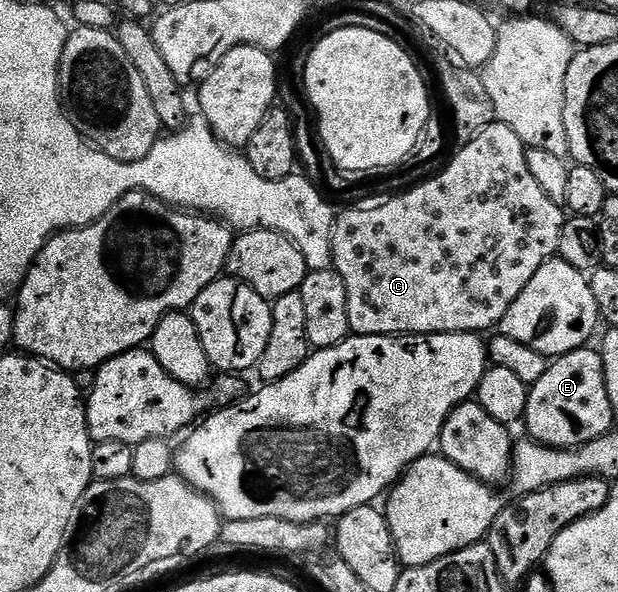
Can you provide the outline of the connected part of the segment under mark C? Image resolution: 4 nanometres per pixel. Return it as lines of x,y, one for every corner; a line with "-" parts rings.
495,120
490,127
481,131
473,141
461,144
460,150
452,157
452,162
437,177
421,183
417,189
404,193
401,197
392,197
373,209
348,209
332,222
332,268
342,275
342,283
346,283
346,311
348,327
353,334
382,335
394,337
406,333
478,333
484,329
495,330
506,311
522,295
526,283
534,279
534,271
542,267
542,263
553,260
560,252
560,240
566,220
565,210
561,202
551,201
538,187
534,175
530,175
530,167
526,167
528,149
518,135
518,131
510,131
506,123

